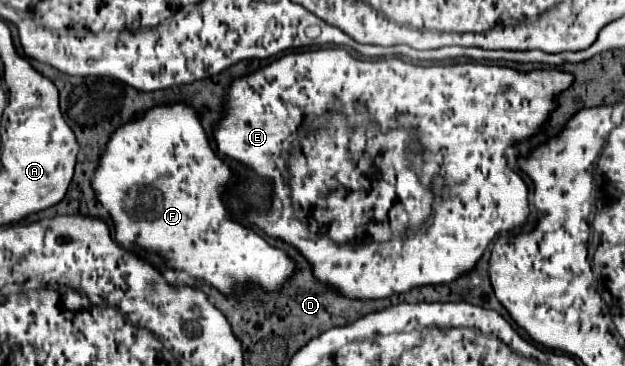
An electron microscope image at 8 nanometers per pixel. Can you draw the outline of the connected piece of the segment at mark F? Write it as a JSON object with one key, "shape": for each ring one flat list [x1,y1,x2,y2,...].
{"shape":[[169,105,149,109,143,117,121,125,111,135,91,185,97,193,97,201,115,221,119,243,133,243,151,249,165,257,173,269,203,279,225,295,249,281,257,283,265,291,277,291,293,273,295,263,283,251,271,247,253,229,247,229,243,223,231,219,221,201,221,191,231,181,235,181,235,177,209,147,195,109,187,105]]}

